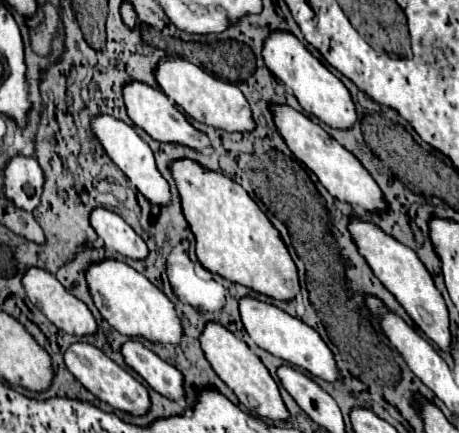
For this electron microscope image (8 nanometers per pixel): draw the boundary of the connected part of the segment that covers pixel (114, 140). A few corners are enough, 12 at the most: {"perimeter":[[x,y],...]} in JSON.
{"perimeter":[[110,114],[90,118],[108,158],[152,206],[170,202],[150,146]]}

